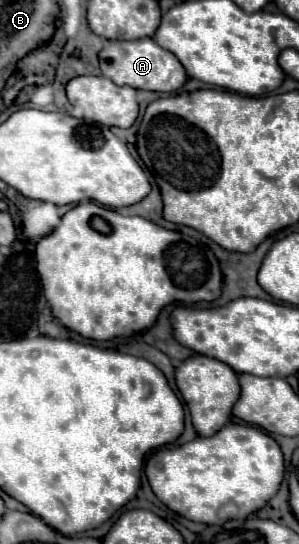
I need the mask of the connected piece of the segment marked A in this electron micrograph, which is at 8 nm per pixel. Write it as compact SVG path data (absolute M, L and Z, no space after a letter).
M153 38L113 40L99 52L99 60L101 60L101 74L113 80L117 86L131 86L155 92L175 92L187 80L185 68L179 64L179 60L171 52L163 50L157 42L153 42Z

